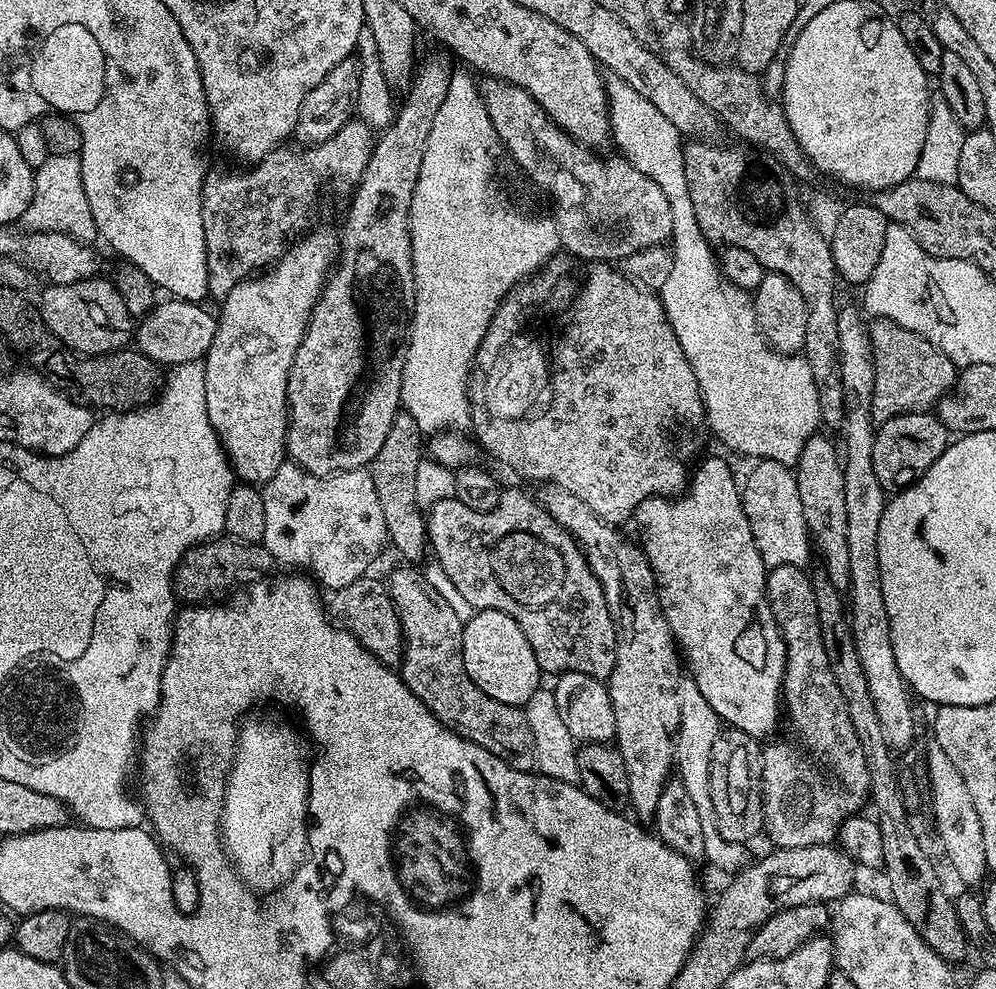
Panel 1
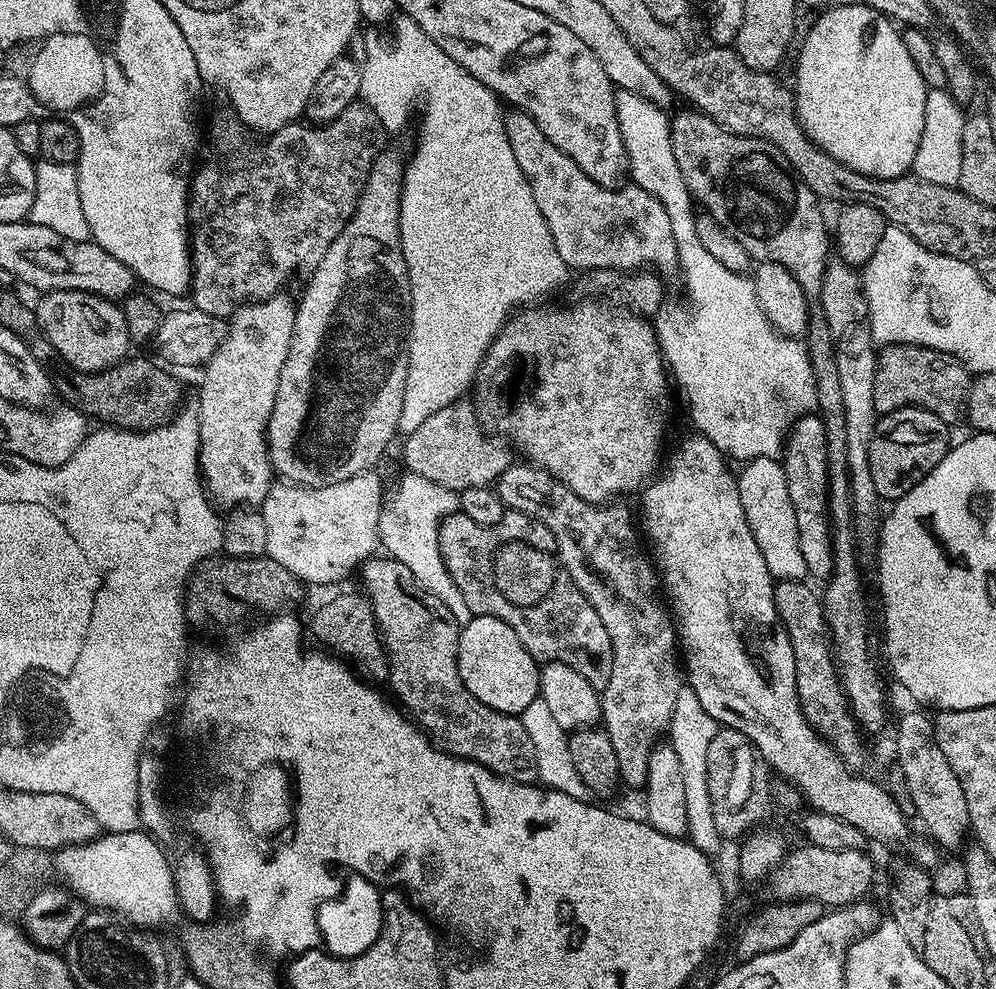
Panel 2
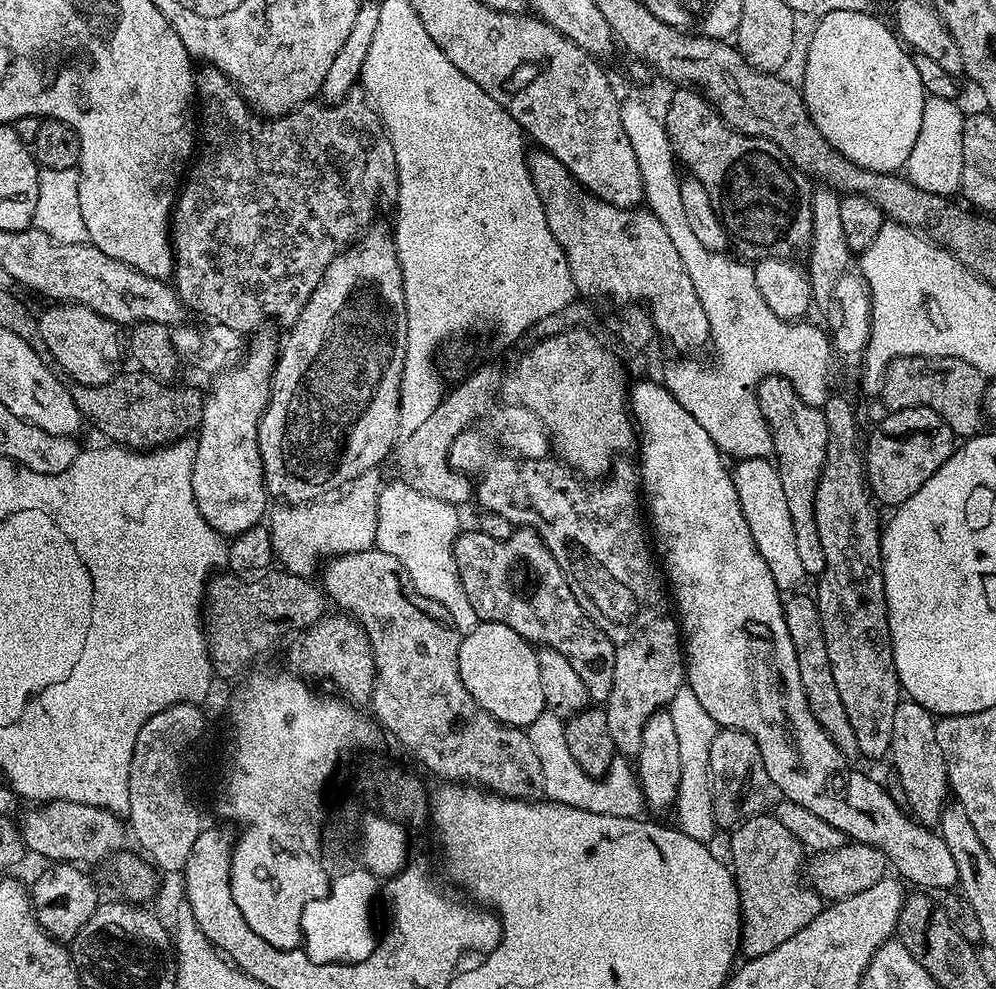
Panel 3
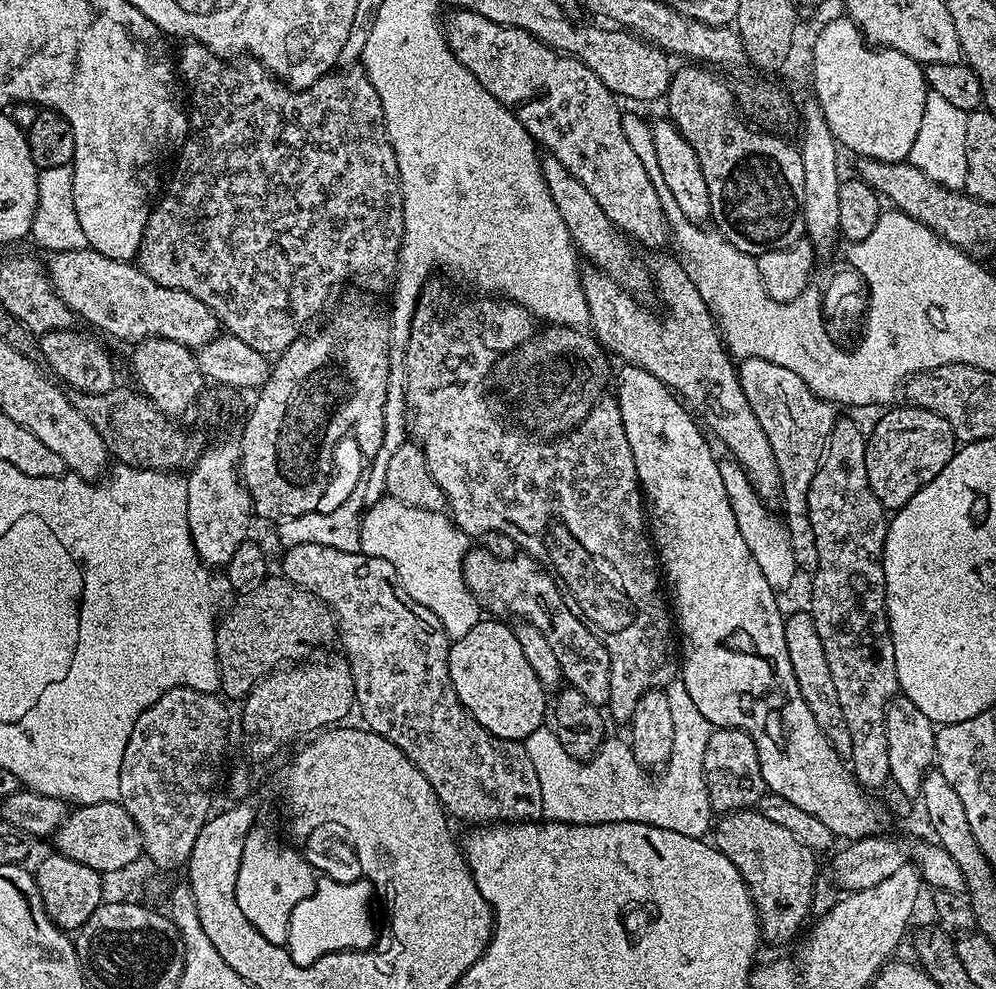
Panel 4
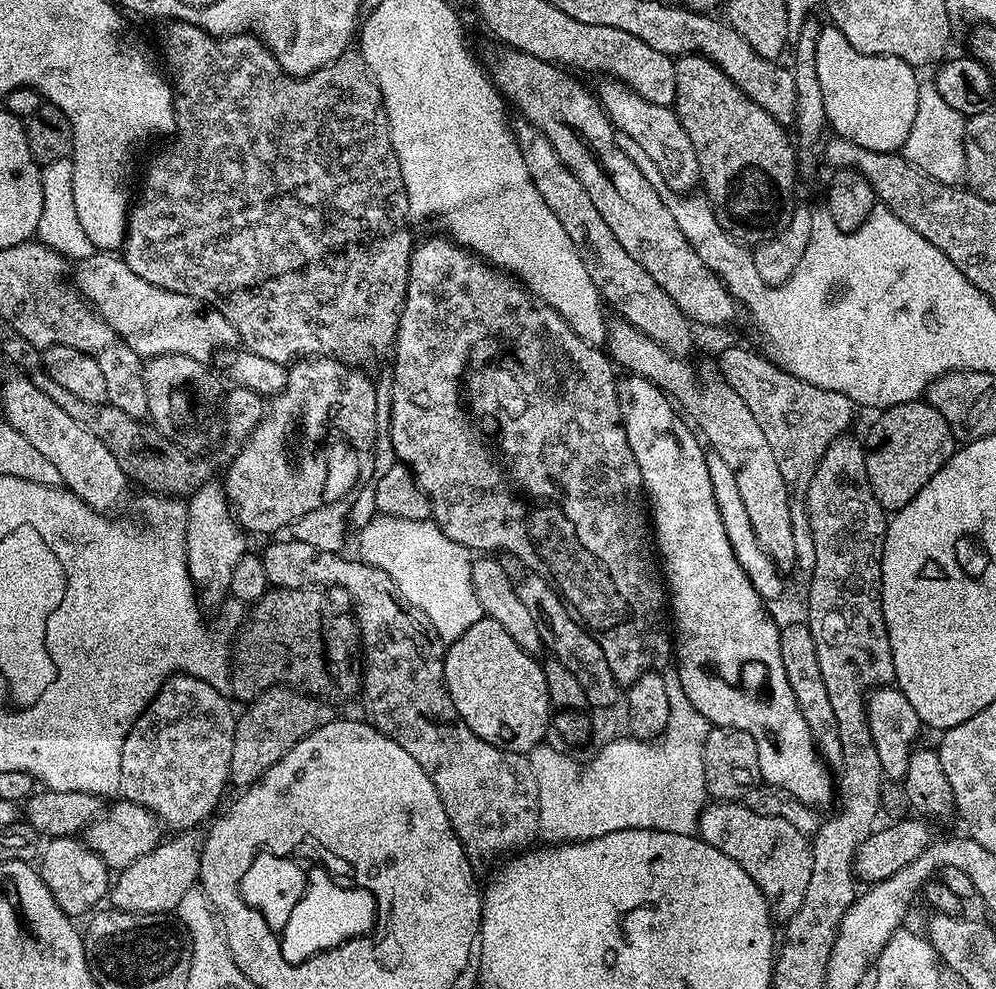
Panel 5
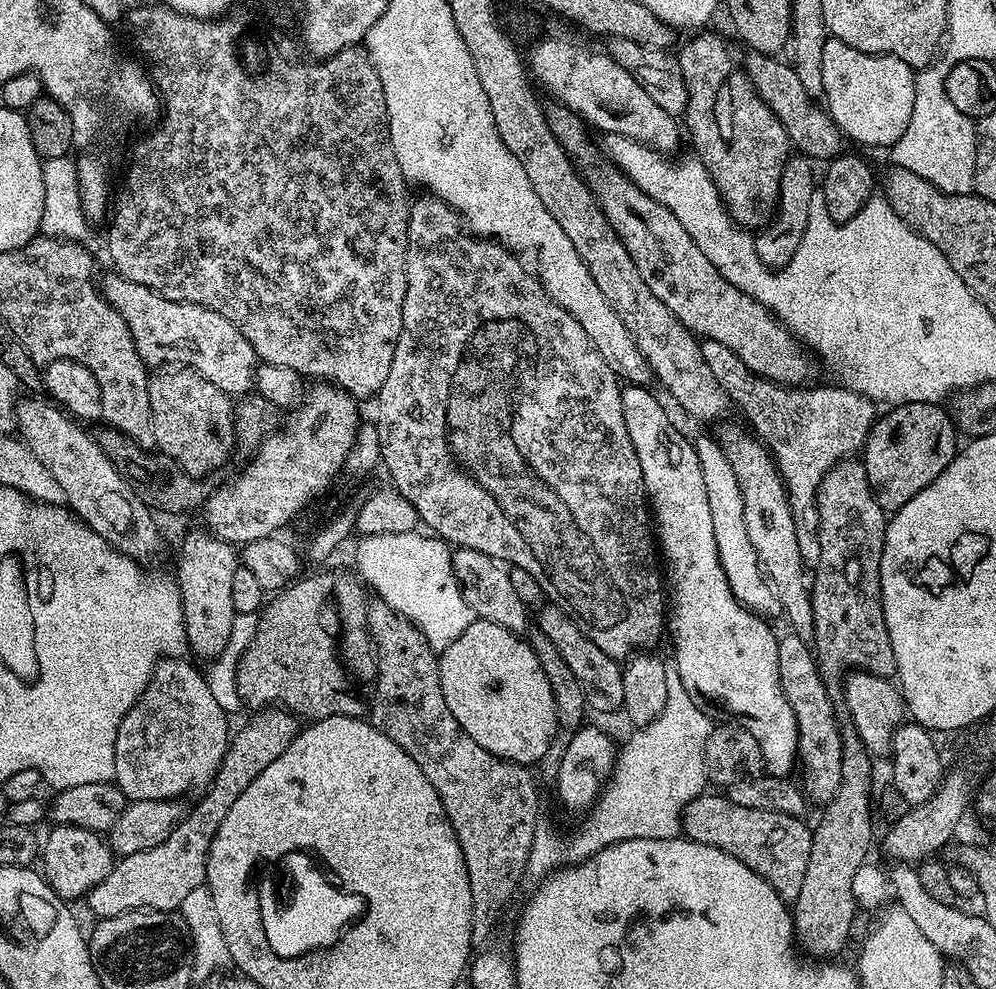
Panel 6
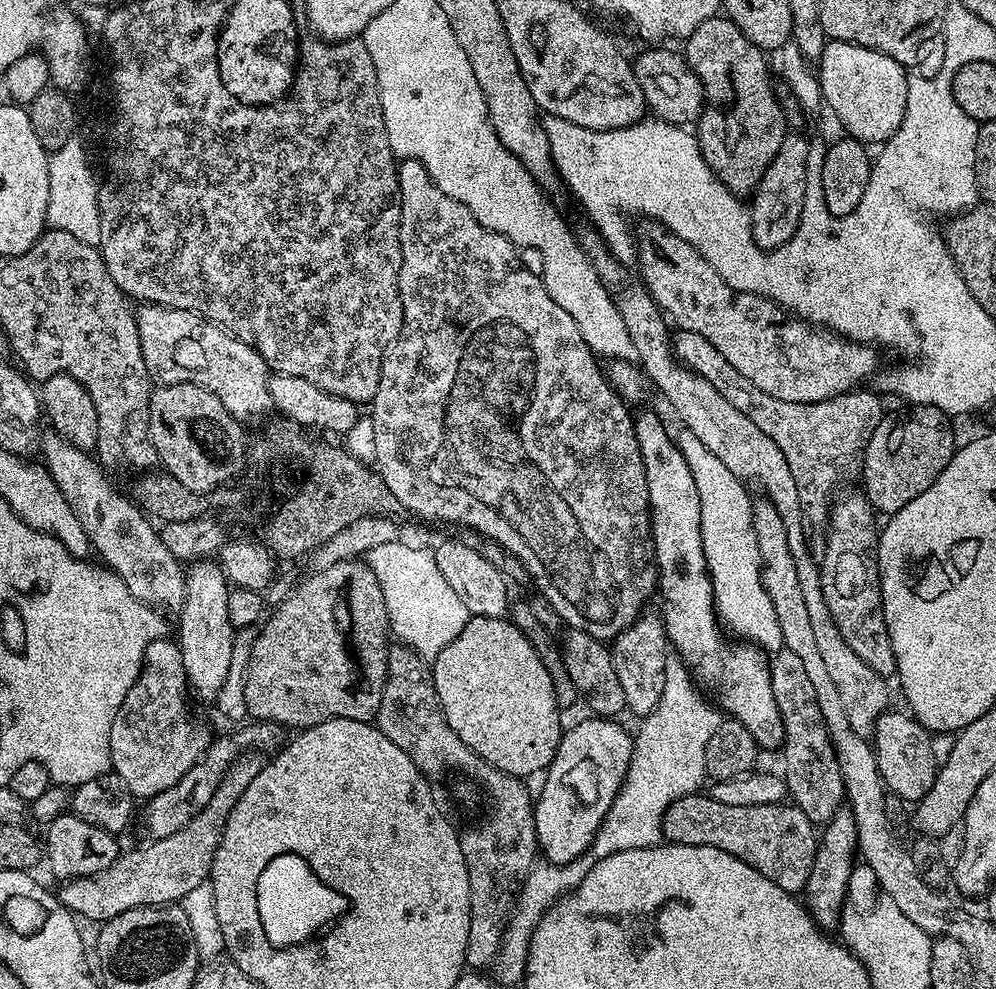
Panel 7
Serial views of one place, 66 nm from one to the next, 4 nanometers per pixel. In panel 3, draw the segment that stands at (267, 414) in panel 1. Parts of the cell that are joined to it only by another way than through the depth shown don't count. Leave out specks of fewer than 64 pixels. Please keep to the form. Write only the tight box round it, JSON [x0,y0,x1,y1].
[192,330,278,538]

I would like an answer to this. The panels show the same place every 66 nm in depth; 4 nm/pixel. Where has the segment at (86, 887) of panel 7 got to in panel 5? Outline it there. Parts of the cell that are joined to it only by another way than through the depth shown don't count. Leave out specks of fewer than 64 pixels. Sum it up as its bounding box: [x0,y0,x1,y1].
[110,686,334,914]

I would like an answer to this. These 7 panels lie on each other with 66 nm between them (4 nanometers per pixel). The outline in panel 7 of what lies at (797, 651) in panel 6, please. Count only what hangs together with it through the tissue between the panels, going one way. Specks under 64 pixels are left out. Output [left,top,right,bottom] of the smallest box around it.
[770,647,846,825]

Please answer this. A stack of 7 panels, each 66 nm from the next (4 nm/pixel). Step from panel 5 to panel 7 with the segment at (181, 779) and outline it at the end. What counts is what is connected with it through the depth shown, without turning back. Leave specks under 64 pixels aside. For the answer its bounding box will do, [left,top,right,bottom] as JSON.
[110,638,213,798]

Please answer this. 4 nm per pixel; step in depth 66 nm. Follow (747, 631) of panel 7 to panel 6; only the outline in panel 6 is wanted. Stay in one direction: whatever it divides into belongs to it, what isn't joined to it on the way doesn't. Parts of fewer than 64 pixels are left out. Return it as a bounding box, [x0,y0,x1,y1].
[696,443,781,618]

